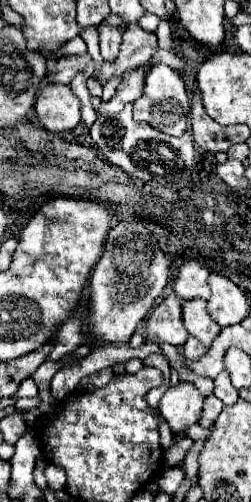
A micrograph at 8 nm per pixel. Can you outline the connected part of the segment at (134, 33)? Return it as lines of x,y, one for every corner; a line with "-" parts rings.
132,24
132,26
128,26
128,30
124,30
118,60
114,64
104,62
102,70
94,72
94,78
98,78
102,84
106,84
114,74
148,64
156,50
158,50
156,34
142,30
138,24

